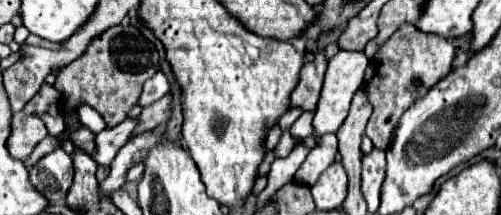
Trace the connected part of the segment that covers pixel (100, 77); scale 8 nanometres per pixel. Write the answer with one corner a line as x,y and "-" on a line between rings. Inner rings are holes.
113,26
93,38
87,50
71,64
63,66
57,74
55,88
63,92
61,110
73,112
79,104
95,108
109,128
127,118
131,108
141,96
147,78
159,70
159,52
135,26

